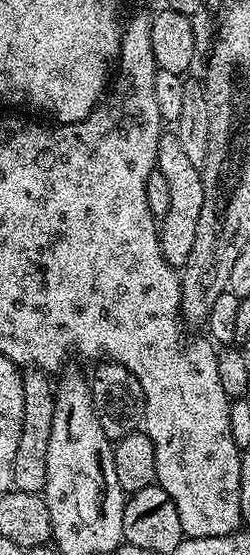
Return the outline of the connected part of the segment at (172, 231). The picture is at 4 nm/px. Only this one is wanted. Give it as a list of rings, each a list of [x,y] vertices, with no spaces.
[[[163,133],[158,142],[158,165],[156,167],[164,174],[168,183],[171,200],[168,212],[158,227],[160,236],[160,248],[164,252],[164,260],[175,268],[181,268],[192,253],[192,243],[196,240],[196,223],[200,220],[200,208],[204,208],[204,184],[202,183],[202,171],[199,166],[192,164],[181,146],[177,133]]]

